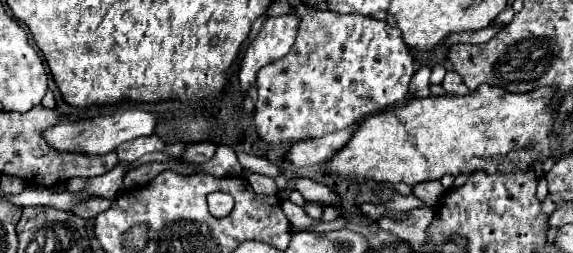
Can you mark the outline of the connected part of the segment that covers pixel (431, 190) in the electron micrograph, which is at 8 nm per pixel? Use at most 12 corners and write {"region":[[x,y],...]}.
{"region":[[440,181],[414,185],[414,195],[436,203],[444,195]]}

